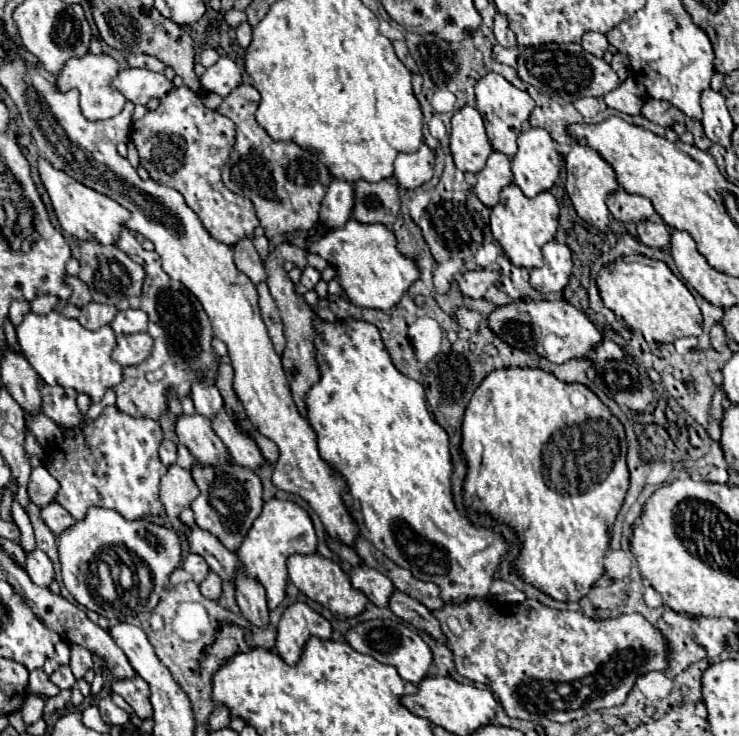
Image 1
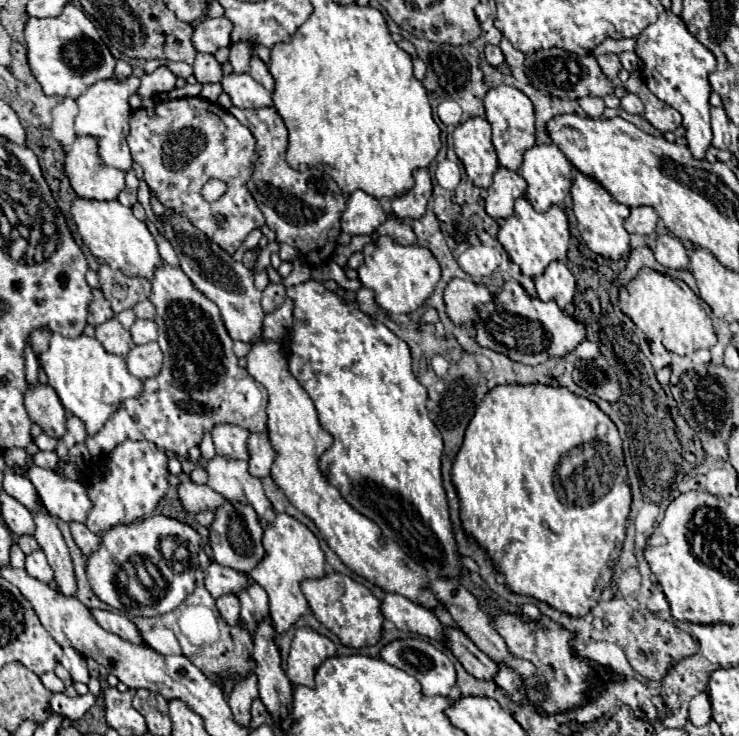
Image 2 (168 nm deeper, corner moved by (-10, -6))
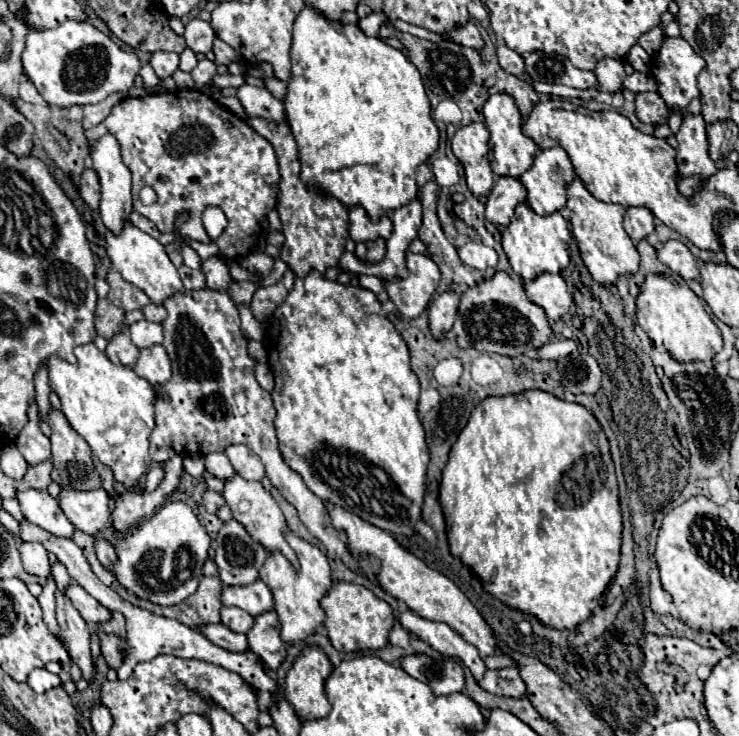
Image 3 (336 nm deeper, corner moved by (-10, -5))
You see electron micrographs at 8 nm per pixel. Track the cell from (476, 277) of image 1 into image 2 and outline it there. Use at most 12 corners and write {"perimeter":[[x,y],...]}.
{"perimeter":[[454,278],[444,290],[446,316],[454,324],[476,318],[492,300],[486,286]]}

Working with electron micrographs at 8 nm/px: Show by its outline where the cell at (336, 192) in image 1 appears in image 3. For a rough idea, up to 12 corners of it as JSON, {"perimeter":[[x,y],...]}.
{"perimeter":[[356,205],[350,209],[348,231],[354,241],[388,237],[386,215],[372,221]]}

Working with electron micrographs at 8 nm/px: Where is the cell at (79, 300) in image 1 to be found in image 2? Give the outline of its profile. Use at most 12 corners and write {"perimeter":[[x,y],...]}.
{"perimeter":[[100,290],[88,308],[88,324],[100,326],[114,318],[110,302]]}

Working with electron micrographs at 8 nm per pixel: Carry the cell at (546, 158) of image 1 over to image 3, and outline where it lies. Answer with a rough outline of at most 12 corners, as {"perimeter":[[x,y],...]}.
{"perimeter":[[560,145],[520,177],[538,215],[560,211],[574,167]]}

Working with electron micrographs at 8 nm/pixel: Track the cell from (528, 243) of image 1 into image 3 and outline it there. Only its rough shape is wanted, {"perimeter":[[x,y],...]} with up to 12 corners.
{"perimeter":[[520,203],[502,231],[516,275],[570,263],[572,231],[558,213]]}

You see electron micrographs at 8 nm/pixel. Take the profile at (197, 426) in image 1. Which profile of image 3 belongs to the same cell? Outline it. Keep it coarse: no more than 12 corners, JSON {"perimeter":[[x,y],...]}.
{"perimeter":[[240,475],[222,491],[232,517],[296,569],[286,521],[260,481]]}

